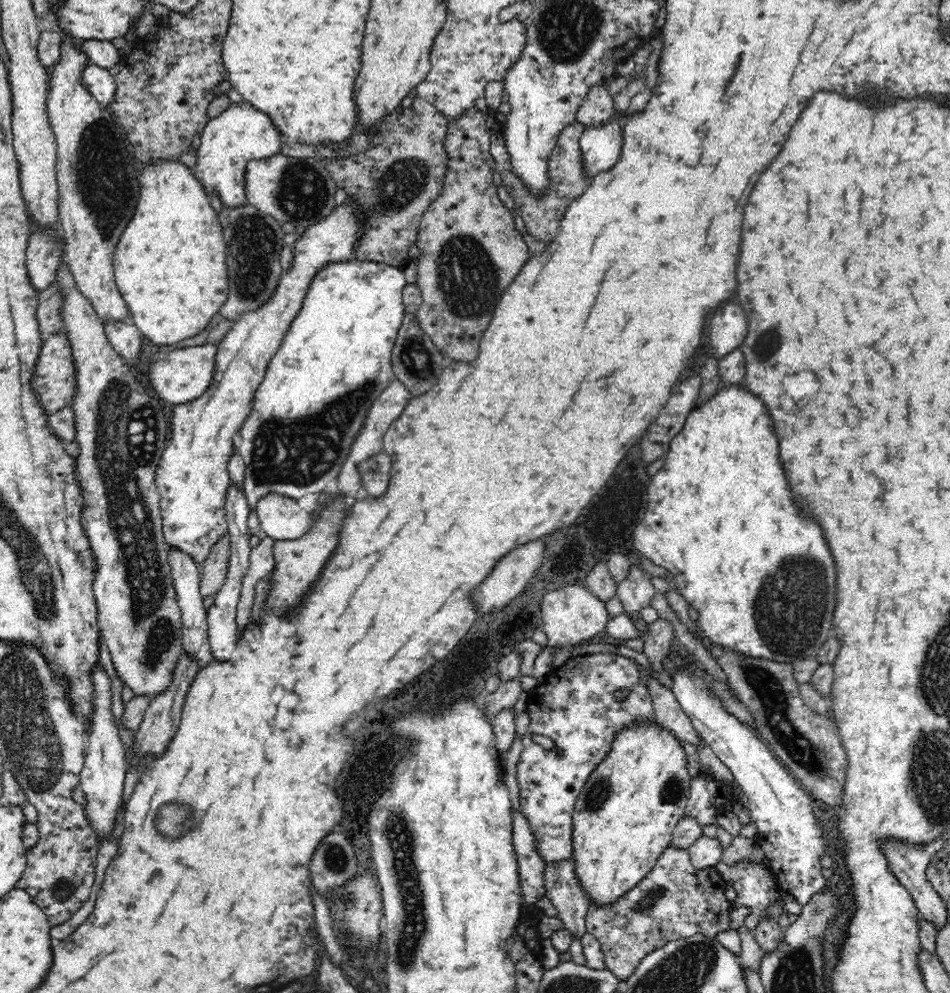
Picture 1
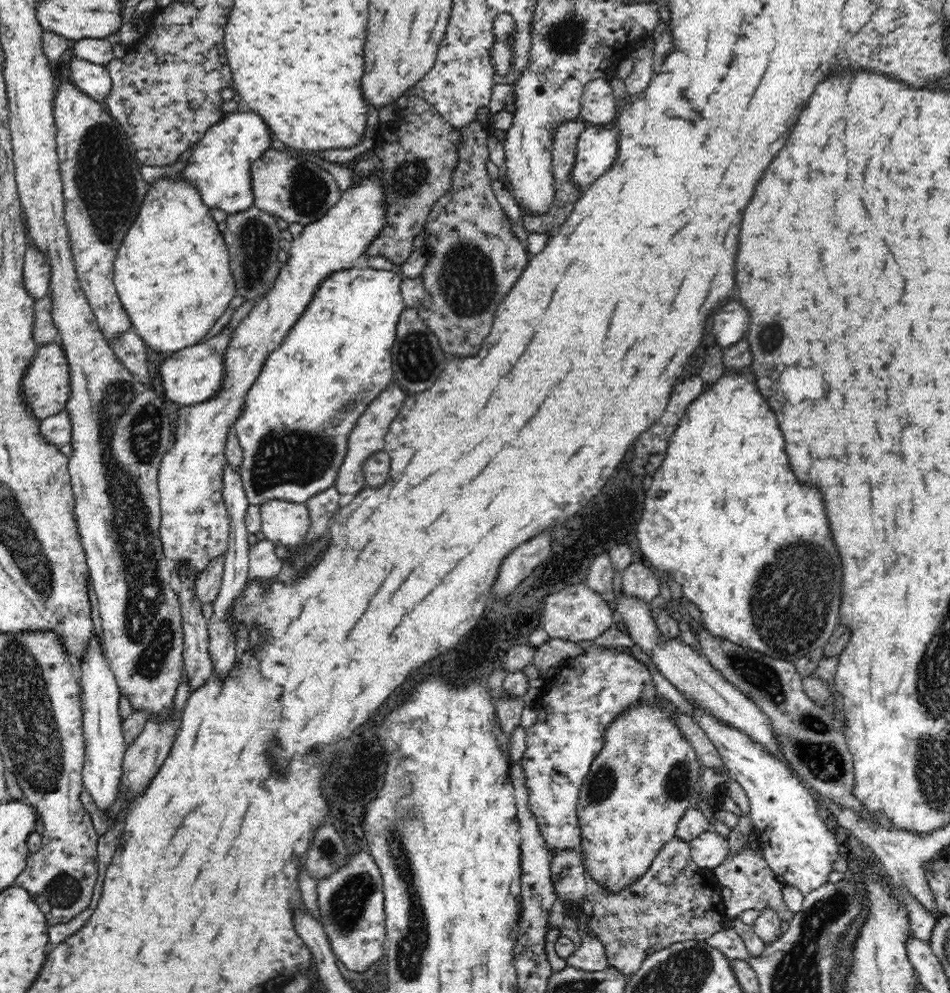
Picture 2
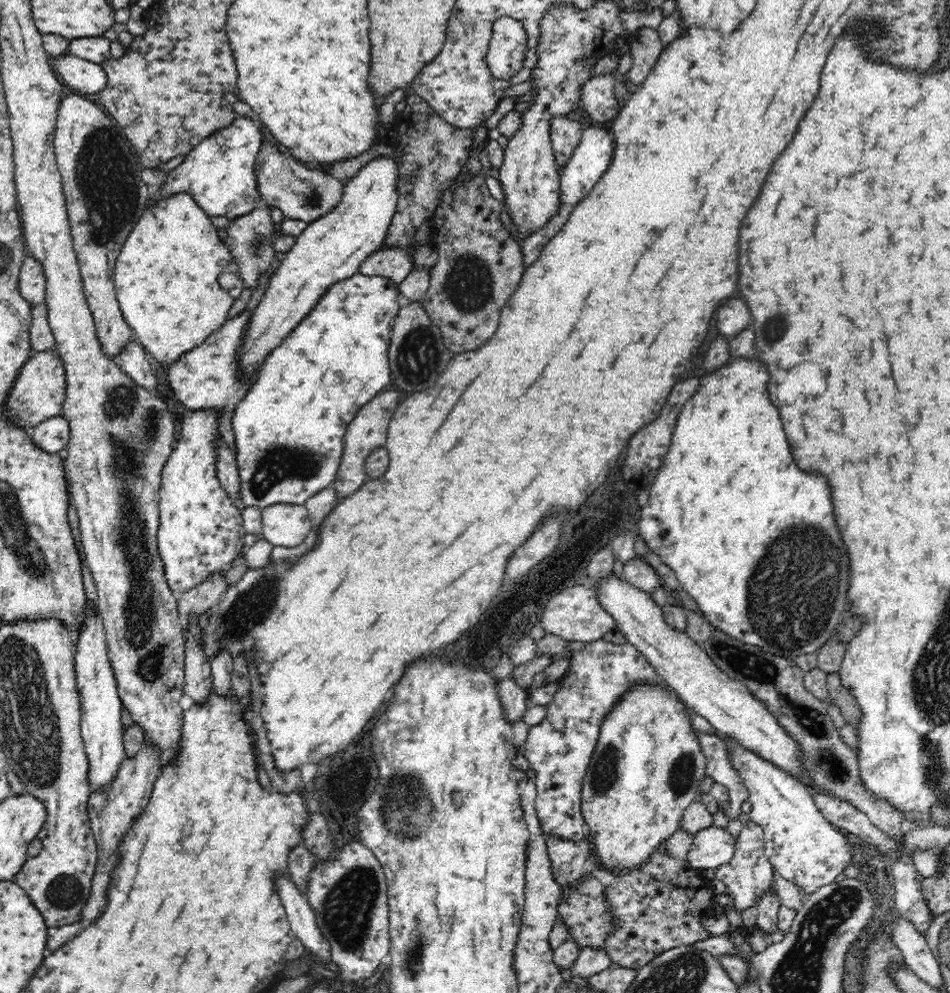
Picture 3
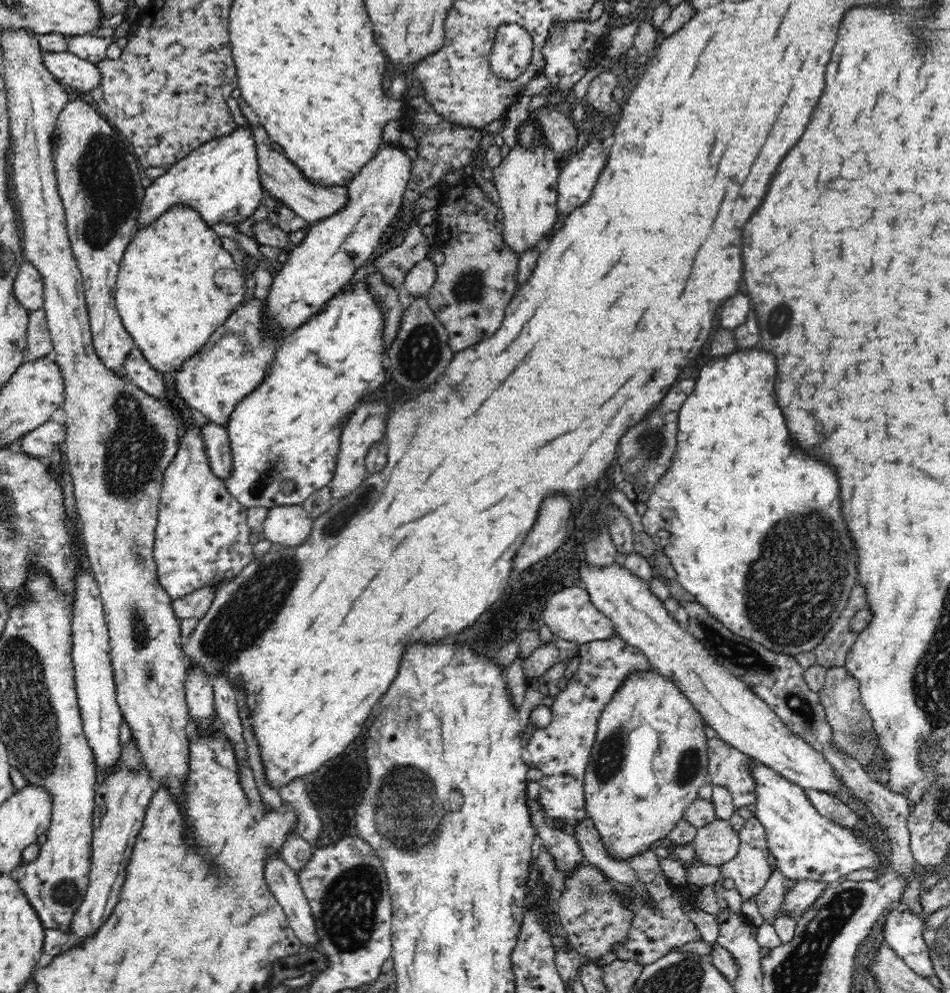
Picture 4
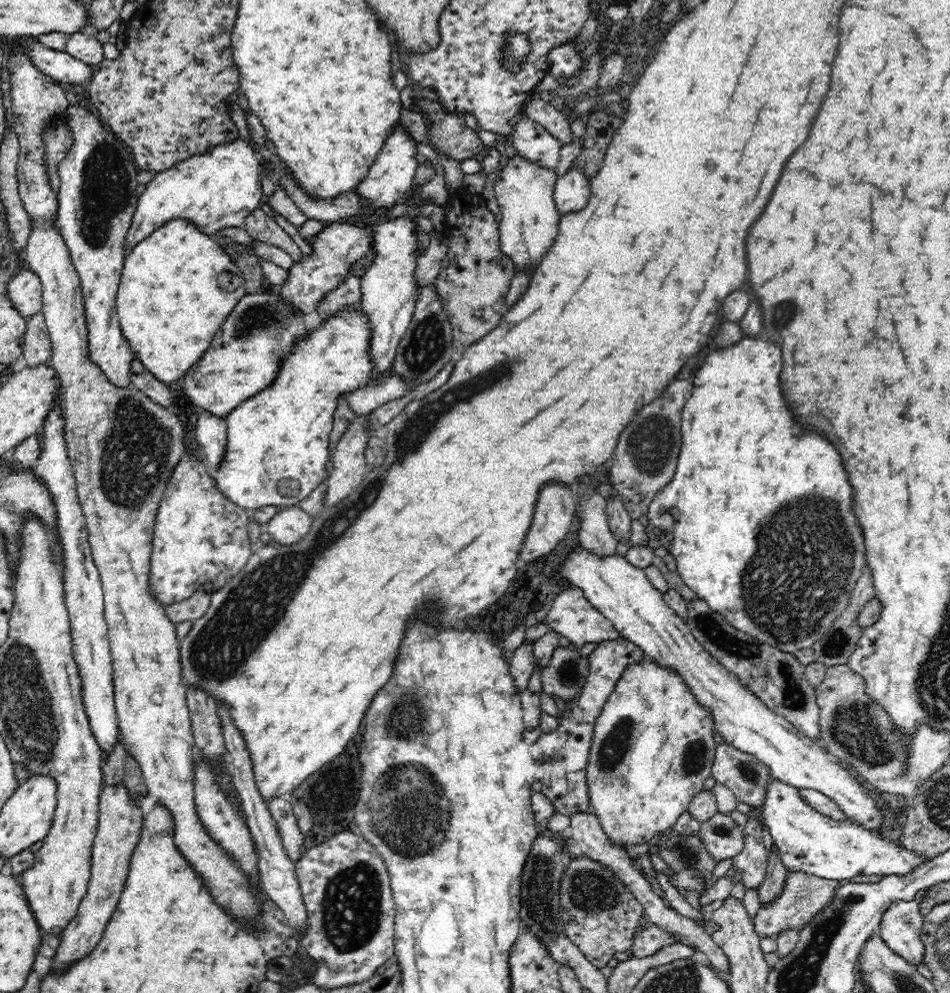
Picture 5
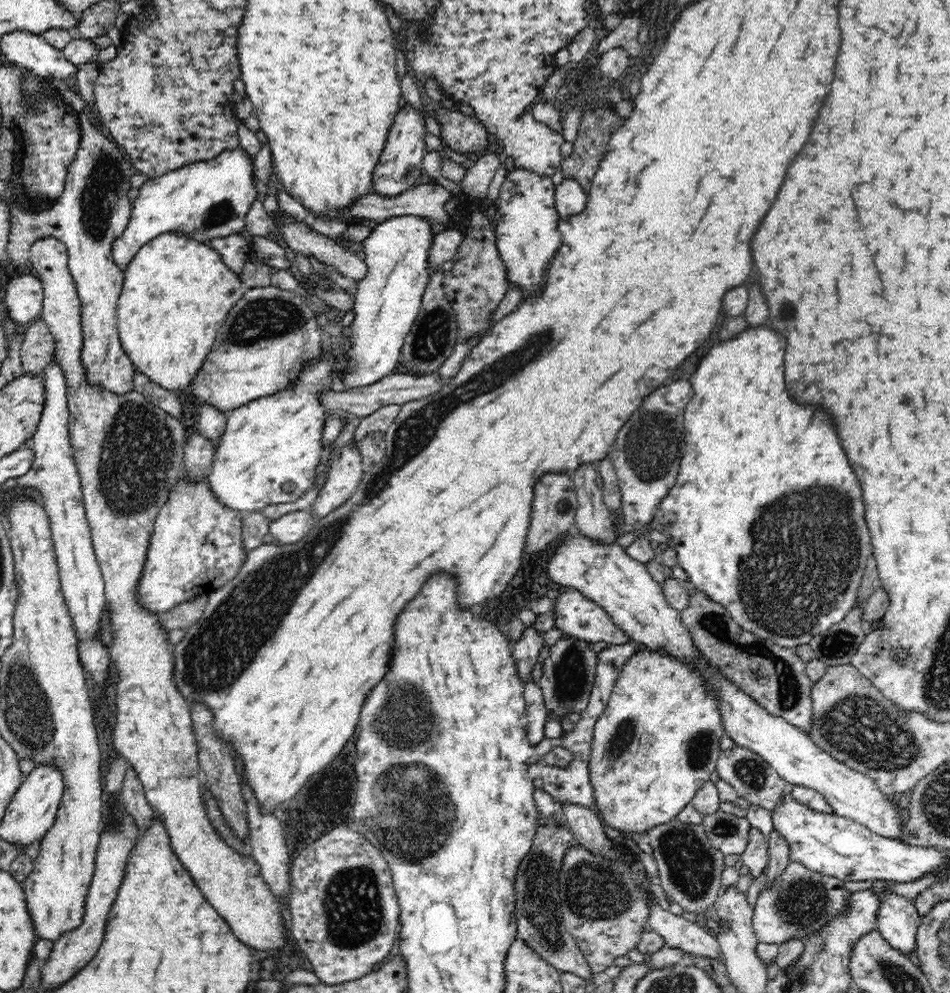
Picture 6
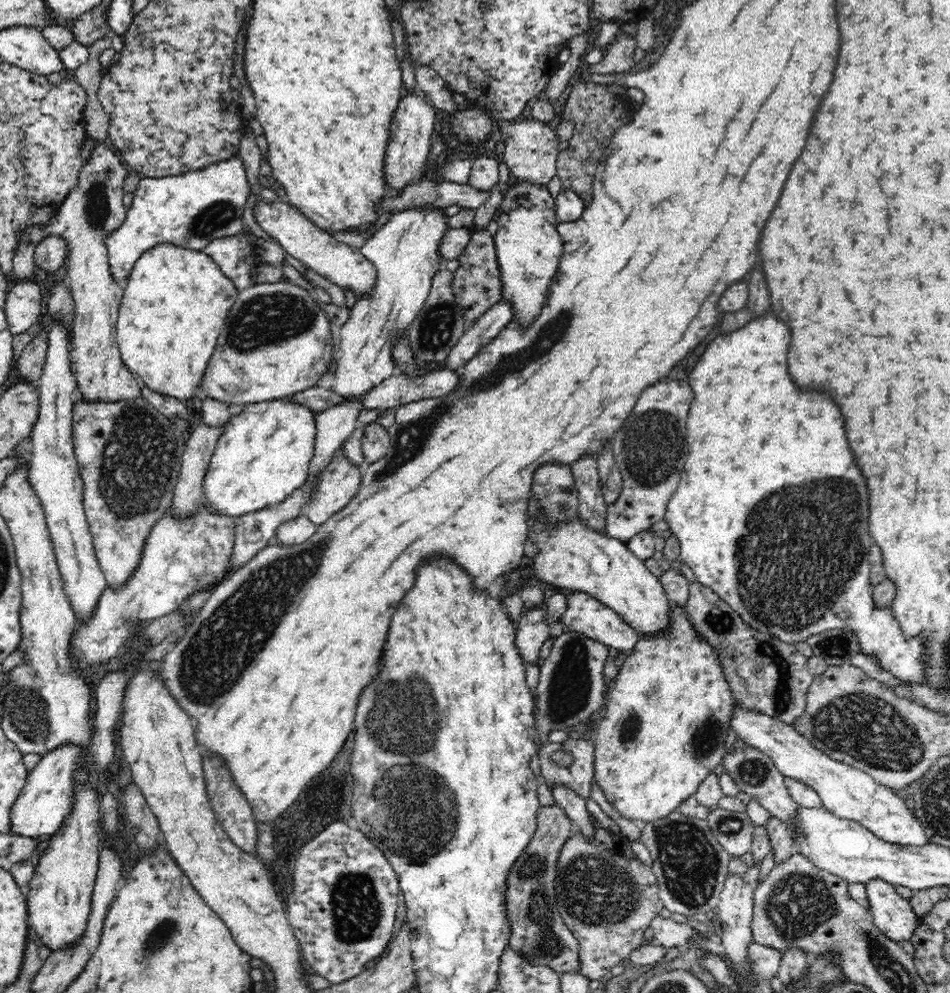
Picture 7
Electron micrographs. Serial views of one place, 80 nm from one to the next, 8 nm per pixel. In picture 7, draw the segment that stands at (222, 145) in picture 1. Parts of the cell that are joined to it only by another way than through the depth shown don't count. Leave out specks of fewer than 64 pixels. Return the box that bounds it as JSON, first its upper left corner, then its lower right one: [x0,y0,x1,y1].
[106,155,253,285]

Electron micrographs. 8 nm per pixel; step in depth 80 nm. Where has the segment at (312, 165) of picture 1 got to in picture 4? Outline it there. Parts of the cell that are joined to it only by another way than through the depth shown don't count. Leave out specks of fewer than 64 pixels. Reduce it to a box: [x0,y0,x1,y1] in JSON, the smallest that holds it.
[252,126,349,223]

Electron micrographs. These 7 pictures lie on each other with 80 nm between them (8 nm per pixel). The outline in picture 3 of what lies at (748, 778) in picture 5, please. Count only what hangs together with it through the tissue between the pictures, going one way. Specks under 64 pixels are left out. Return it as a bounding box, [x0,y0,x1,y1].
[694,730,748,819]

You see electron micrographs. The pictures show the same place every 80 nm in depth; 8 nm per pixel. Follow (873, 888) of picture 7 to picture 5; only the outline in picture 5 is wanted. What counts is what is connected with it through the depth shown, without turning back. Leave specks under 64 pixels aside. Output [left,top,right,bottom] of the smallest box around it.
[877,891,926,966]

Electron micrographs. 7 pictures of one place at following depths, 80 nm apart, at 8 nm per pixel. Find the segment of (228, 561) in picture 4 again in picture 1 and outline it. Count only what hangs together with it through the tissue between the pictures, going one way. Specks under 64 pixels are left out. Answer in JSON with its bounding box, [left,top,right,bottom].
[155,199,361,566]

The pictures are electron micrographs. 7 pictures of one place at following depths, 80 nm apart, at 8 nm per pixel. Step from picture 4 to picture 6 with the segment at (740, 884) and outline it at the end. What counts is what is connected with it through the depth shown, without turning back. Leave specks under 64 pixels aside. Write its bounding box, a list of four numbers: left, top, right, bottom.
[738,827,769,878]

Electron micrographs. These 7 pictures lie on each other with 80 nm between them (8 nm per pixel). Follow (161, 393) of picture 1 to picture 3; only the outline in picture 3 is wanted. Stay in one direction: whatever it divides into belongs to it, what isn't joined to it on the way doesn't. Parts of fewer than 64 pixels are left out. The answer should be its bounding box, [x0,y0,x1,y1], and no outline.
[169,309,254,456]

